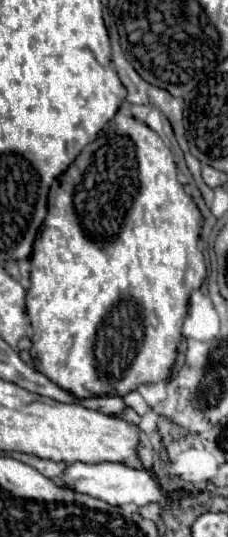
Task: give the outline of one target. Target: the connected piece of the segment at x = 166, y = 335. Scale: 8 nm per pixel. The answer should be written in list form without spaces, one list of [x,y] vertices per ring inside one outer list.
[[[117,113],[97,135],[93,143],[83,147],[77,159],[69,165],[65,173],[61,173],[51,189],[47,203],[47,217],[41,225],[41,231],[33,243],[33,253],[27,257],[30,277],[26,293],[27,315],[33,327],[33,363],[35,367],[47,375],[53,383],[71,391],[75,397],[93,397],[93,395],[125,395],[133,391],[141,383],[157,383],[169,377],[169,369],[177,357],[177,343],[181,339],[183,319],[187,315],[187,299],[191,291],[199,289],[205,279],[205,257],[199,249],[199,231],[203,225],[203,215],[193,203],[193,199],[183,191],[183,185],[177,181],[177,165],[173,163],[171,149],[163,143],[159,133],[151,131],[143,121]]]

